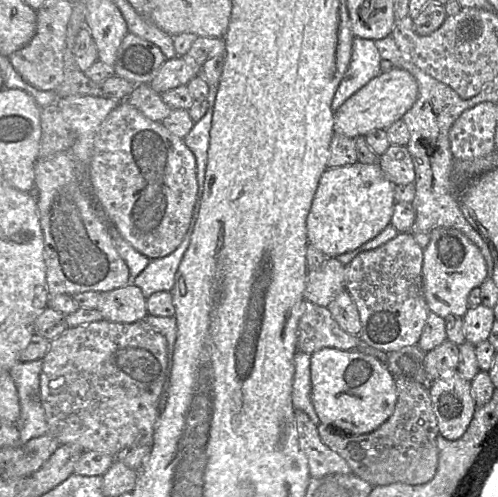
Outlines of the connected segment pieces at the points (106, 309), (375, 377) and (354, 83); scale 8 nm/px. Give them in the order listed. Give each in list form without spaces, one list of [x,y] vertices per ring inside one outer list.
[[[133,283],[112,291],[101,292],[97,310],[103,320],[118,323],[143,321],[148,315],[146,298]]]
[[[323,348],[311,355],[310,371],[311,371],[311,401],[314,410],[322,424],[331,425],[336,430],[344,434],[361,435],[375,431],[393,414],[397,402],[397,389],[395,379],[393,374],[389,371],[386,363],[381,362],[376,357],[367,355],[360,351],[340,350],[336,348]]]
[[[353,39],[350,64],[332,100],[335,113],[358,90],[381,74],[381,56],[373,40]]]

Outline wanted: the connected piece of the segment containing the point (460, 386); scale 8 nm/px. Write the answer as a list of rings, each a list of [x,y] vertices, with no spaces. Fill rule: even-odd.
[[[457,369],[447,370],[430,383],[430,398],[439,434],[447,440],[459,439],[467,430],[476,410],[471,382]]]

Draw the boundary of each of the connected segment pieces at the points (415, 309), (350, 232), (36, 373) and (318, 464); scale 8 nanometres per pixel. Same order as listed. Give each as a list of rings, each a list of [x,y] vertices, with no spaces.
[[[398,233],[385,244],[359,253],[345,265],[345,289],[353,298],[360,315],[359,337],[363,344],[385,352],[398,351],[403,347],[418,344],[430,309],[424,296],[423,253],[412,233]]]
[[[354,164],[328,168],[320,177],[306,220],[308,244],[330,258],[352,251],[375,238],[393,216],[395,186],[380,164]]]
[[[42,360],[17,362],[9,370],[19,397],[20,418],[16,427],[20,433],[20,447],[48,433],[49,426],[40,400],[42,364]]]
[[[295,409],[295,421],[299,445],[308,460],[310,479],[352,473],[346,461],[322,441],[317,426],[305,412]]]

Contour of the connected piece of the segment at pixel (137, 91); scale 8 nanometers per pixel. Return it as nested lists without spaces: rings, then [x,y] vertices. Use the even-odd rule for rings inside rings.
[[[149,84],[136,85],[126,101],[145,117],[156,122],[162,122],[173,110]]]

